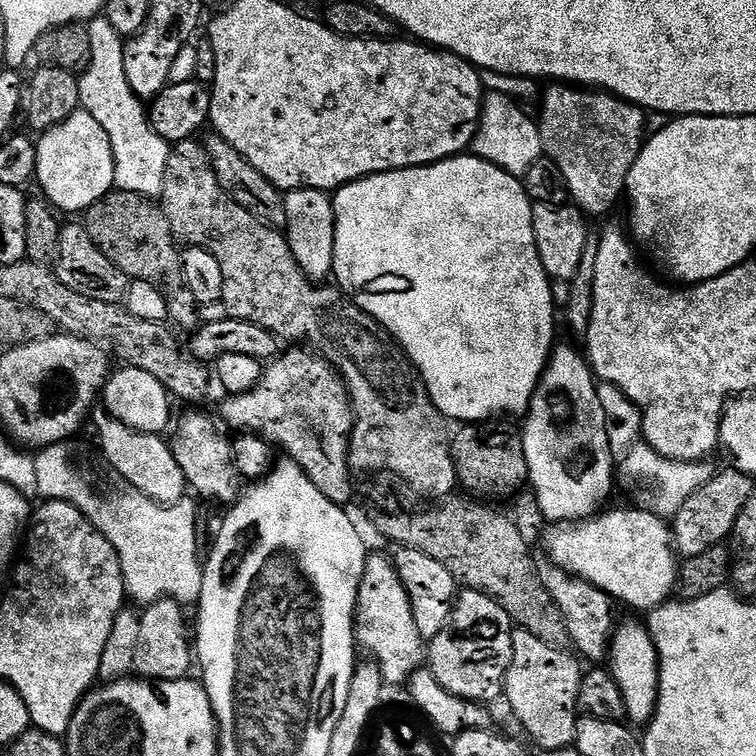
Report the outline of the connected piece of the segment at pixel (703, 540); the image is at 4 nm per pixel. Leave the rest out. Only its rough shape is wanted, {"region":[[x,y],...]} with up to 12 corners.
{"region":[[727,471],[706,479],[671,523],[681,557],[733,535],[754,480]]}

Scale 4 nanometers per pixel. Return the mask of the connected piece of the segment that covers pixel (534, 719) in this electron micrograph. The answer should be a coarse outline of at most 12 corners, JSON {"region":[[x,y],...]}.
{"region":[[513,655],[502,693],[547,753],[575,745],[581,661]]}

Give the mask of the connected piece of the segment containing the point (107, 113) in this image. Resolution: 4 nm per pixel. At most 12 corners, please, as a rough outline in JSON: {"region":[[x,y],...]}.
{"region":[[91,21],[79,107],[110,138],[113,185],[163,197],[170,145],[126,80],[125,37]]}

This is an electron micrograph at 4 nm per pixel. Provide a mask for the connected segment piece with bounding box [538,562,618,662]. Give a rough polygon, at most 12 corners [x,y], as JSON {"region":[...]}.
{"region":[[551,563],[538,571],[585,661],[609,655],[617,605]]}

